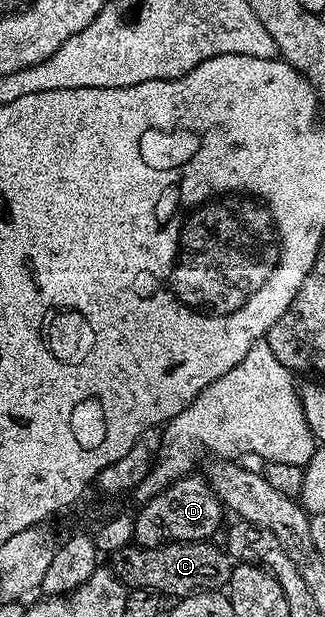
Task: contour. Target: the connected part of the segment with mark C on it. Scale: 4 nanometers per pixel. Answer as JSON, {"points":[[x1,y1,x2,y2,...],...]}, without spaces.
{"points":[[210,540,205,541,178,541,177,543,169,543,168,545,162,545,161,547,145,547,142,549,141,546,136,545,134,543,130,545,126,545,125,547,121,547,121,551,117,551,116,553,110,554,109,557,109,567,114,571,116,577,119,578,120,581,123,582,124,585,127,586,128,590,132,589,154,589,156,593,160,595,166,595,168,593,171,596,171,599,182,599,185,597,191,597,195,593,210,593,212,591,219,591,226,586,227,581,231,578,231,567,233,564,232,558,228,557,226,552,222,548,219,549,212,543]]}

